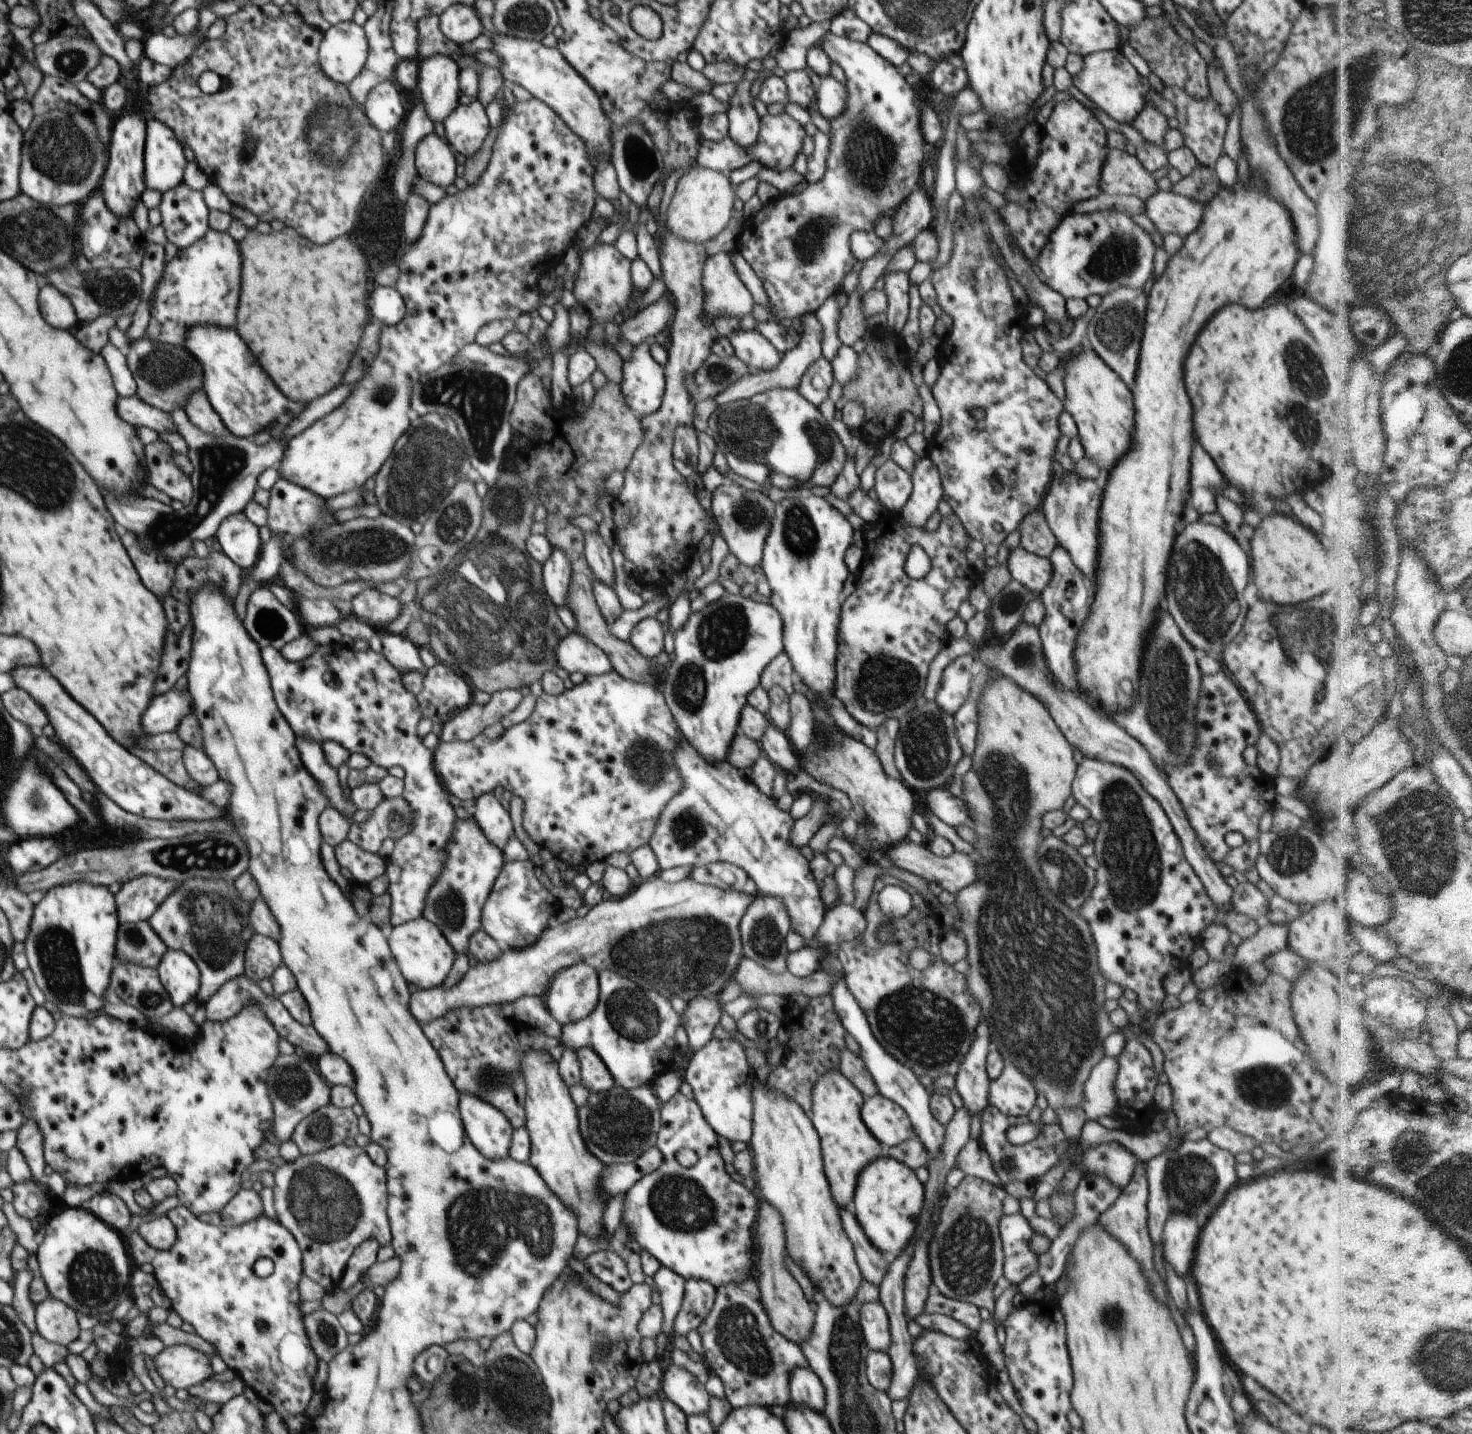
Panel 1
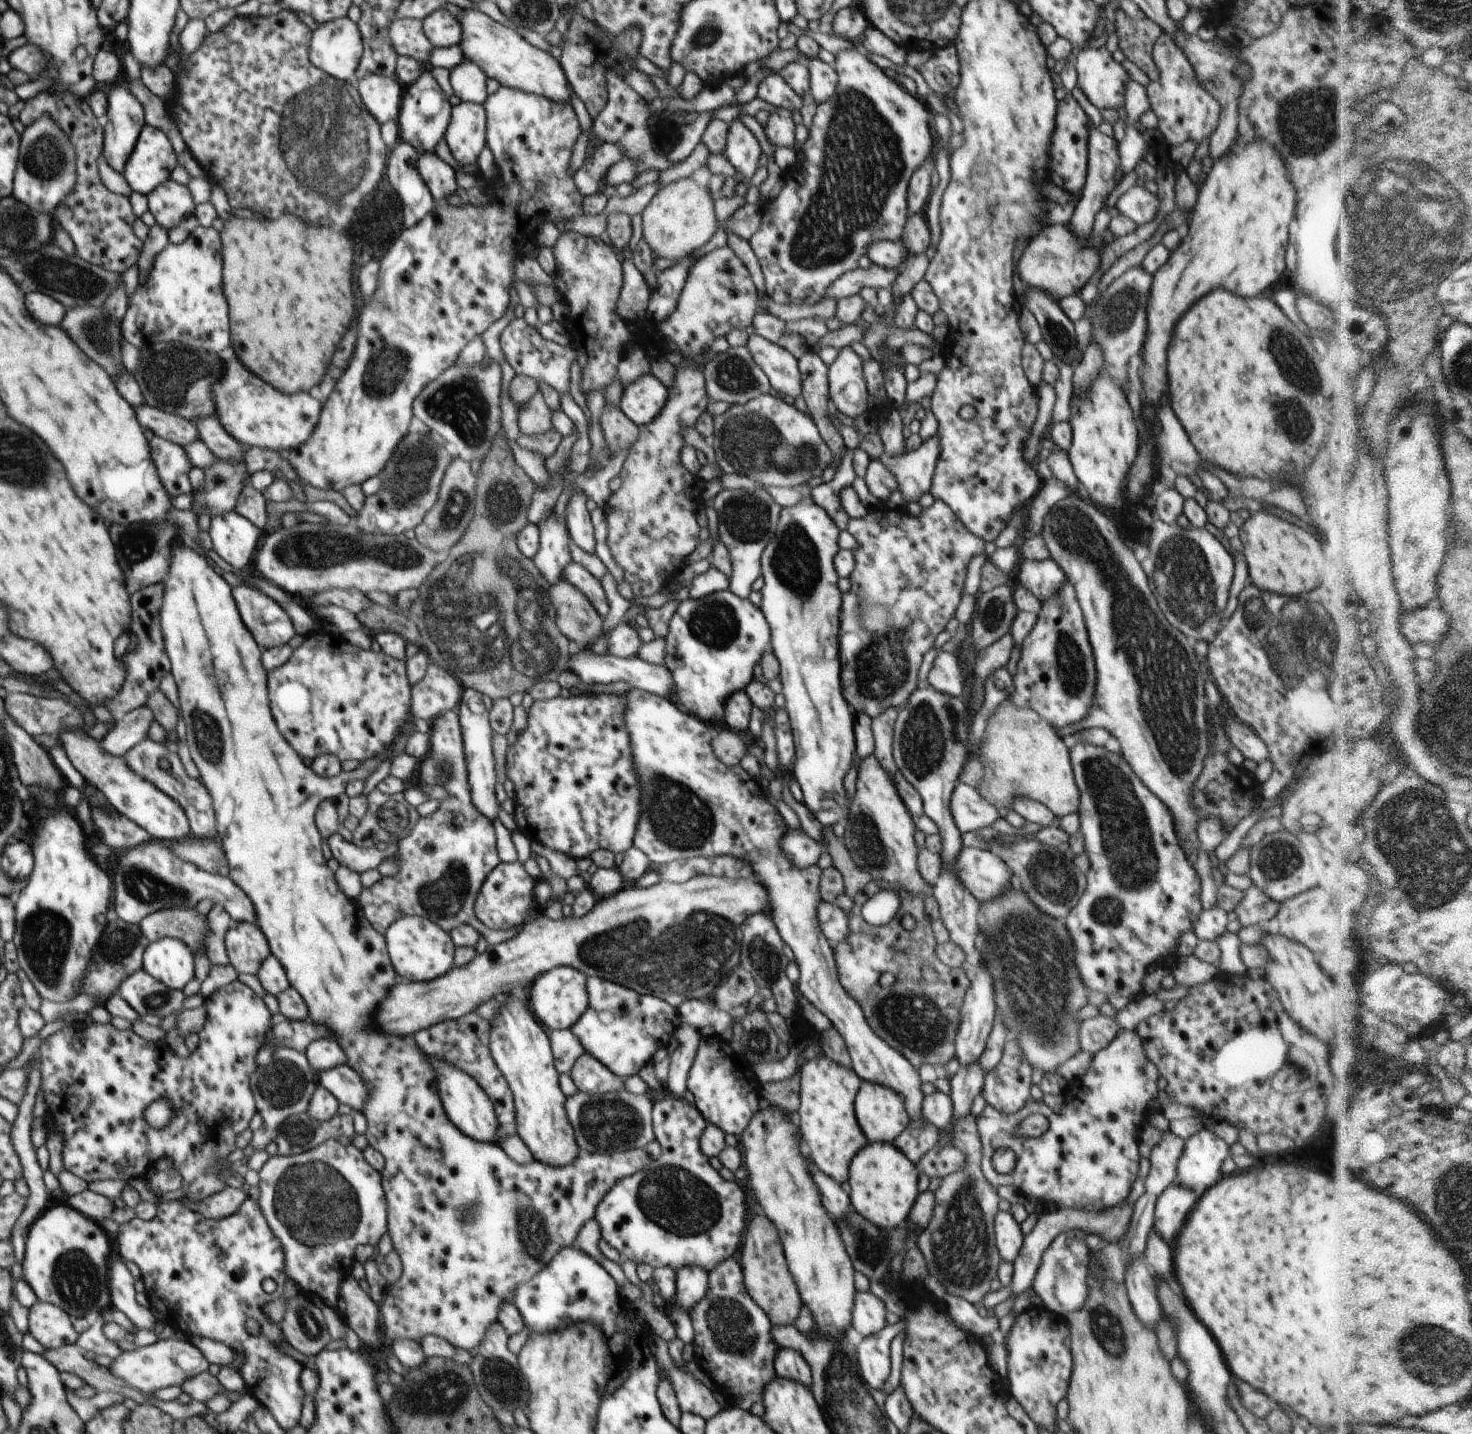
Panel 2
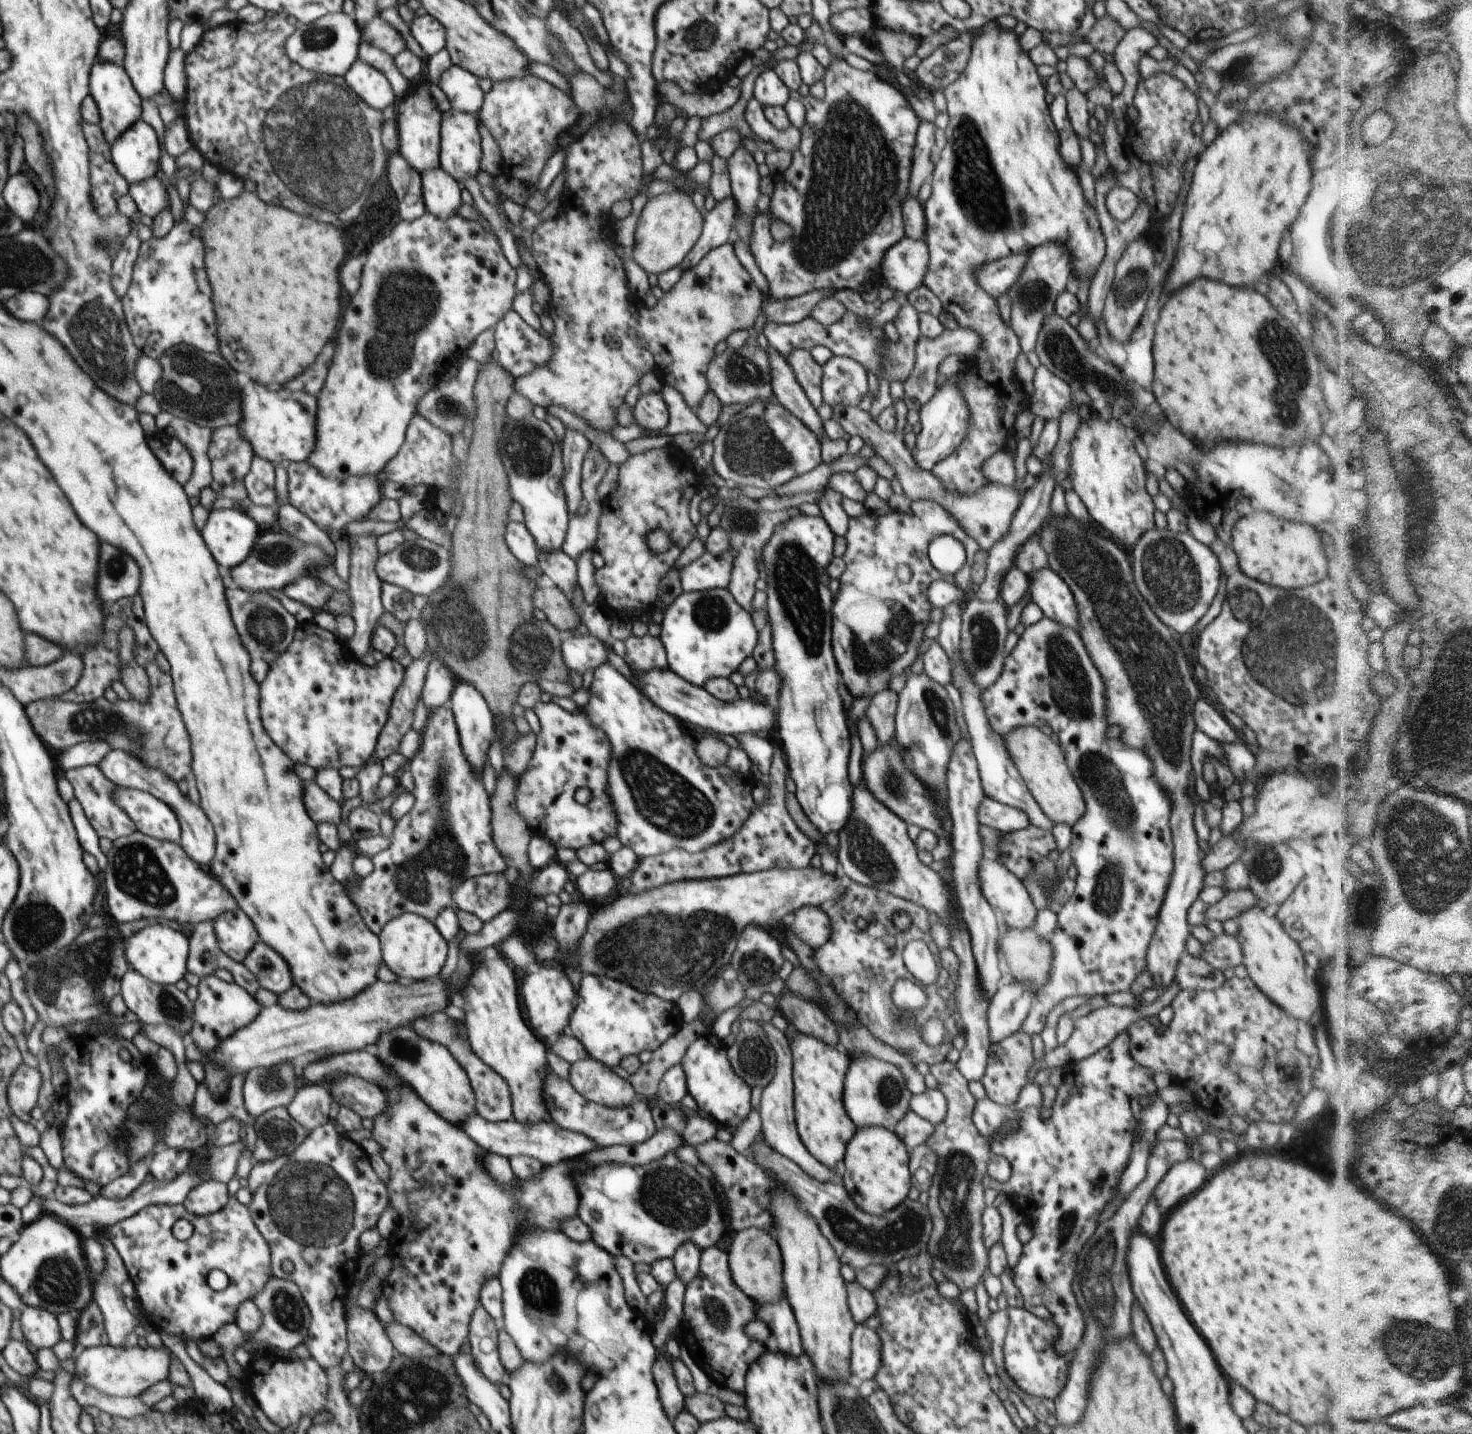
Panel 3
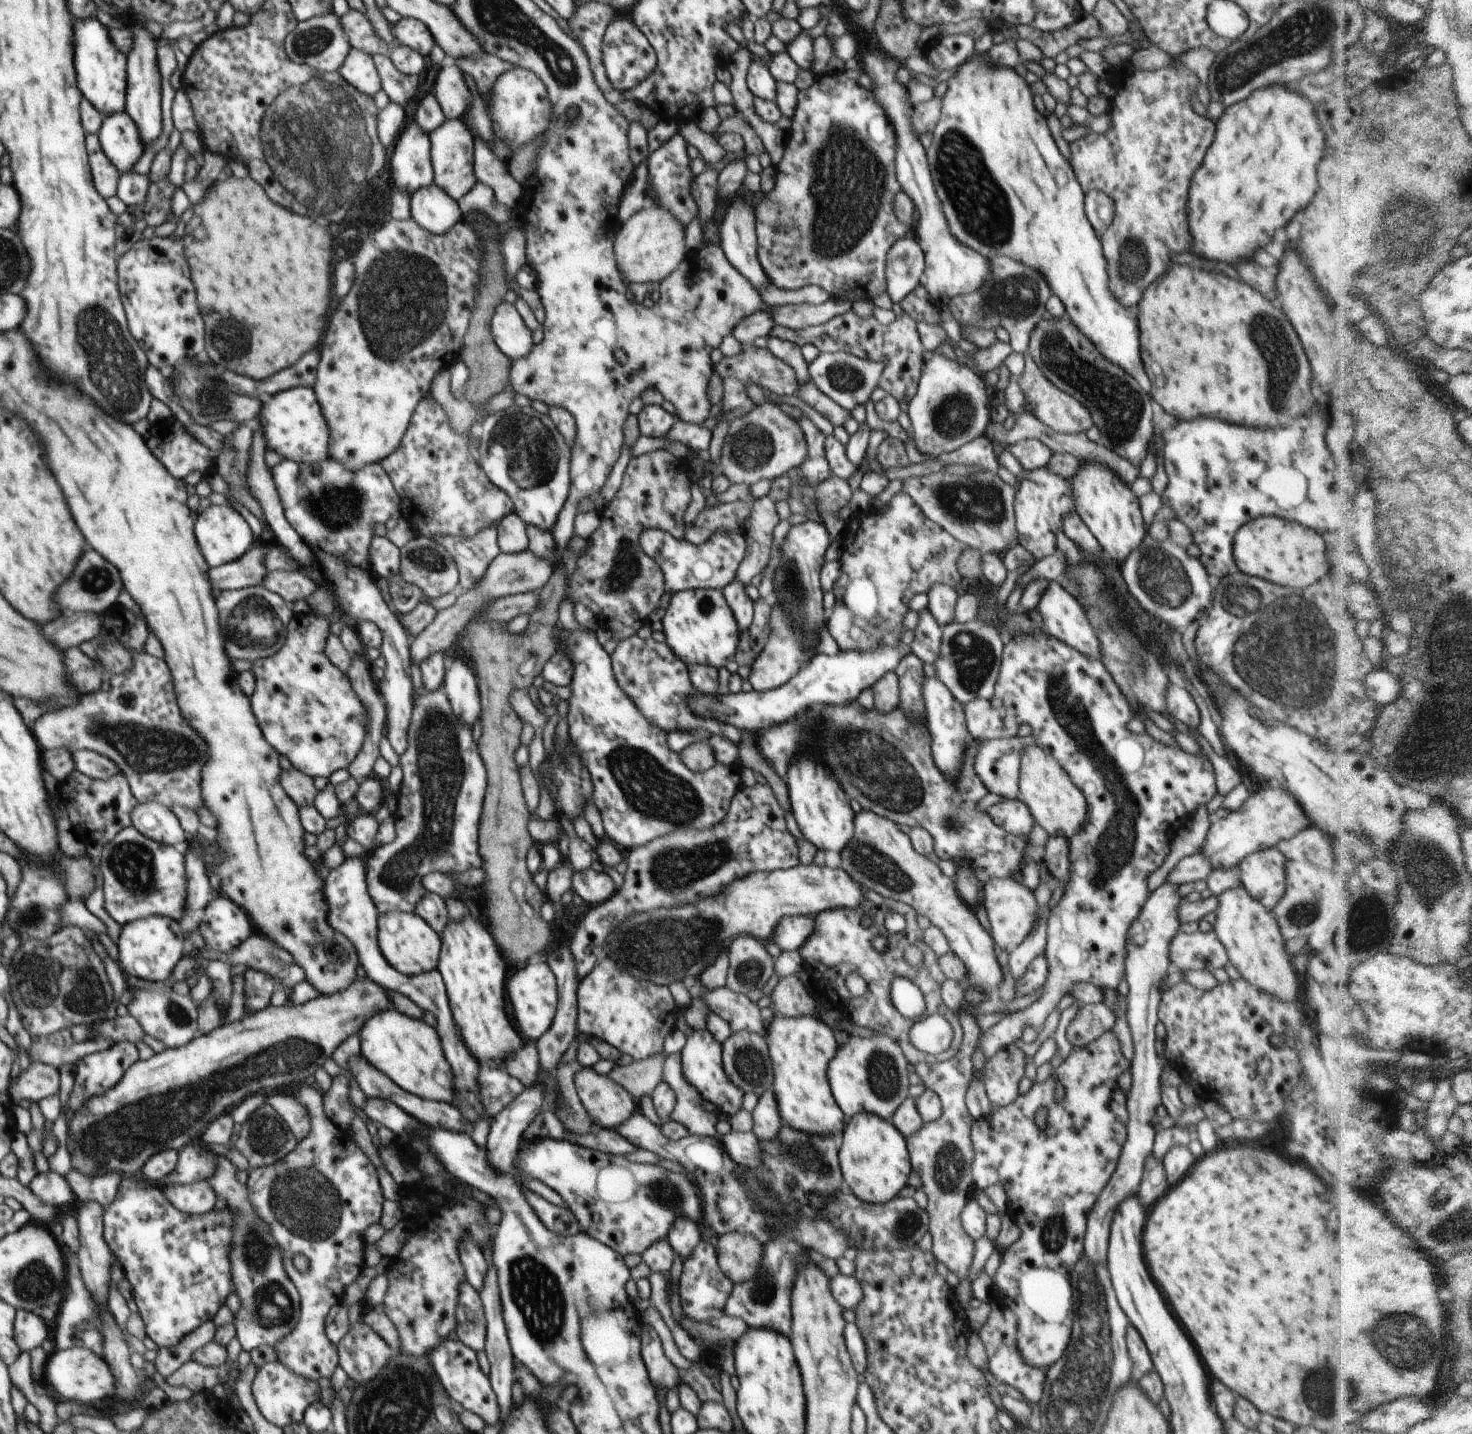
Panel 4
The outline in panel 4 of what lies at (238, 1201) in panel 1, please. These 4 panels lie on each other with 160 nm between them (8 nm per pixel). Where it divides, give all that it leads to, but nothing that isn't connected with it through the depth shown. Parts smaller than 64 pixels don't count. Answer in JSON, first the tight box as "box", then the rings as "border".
{"box":[162,1181,218,1215],"border":[[[208,1181],[187,1185],[168,1185],[162,1188],[164,1196],[187,1215],[203,1215],[214,1210],[218,1199]]]}

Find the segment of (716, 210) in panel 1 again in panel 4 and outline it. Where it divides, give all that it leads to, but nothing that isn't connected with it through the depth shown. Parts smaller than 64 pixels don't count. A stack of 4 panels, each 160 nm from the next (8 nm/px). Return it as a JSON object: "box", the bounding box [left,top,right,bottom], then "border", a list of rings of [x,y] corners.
{"box":[614,203,688,282],"border":[[[648,203],[640,212],[637,212],[626,222],[617,227],[614,250],[619,272],[626,275],[626,282],[662,282],[688,255],[684,242],[685,226],[677,219],[673,212],[662,208],[655,203]]]}

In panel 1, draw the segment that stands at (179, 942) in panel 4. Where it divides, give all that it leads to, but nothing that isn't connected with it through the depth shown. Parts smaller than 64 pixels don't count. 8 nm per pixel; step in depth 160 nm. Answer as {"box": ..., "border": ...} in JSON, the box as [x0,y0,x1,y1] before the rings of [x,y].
{"box":[157,949,201,1007],"border":[[[168,949],[157,971],[175,1007],[195,1000],[201,985],[201,972],[195,960],[184,951]]]}

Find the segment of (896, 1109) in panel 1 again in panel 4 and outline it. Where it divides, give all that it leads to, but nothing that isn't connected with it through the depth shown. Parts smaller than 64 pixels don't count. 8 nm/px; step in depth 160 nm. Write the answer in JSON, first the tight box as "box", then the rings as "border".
{"box":[827,1032,910,1120],"border":[[[878,1032],[874,1038],[870,1039],[852,1035],[844,1044],[840,1044],[833,1059],[829,1062],[827,1077],[833,1097],[845,1114],[846,1120],[850,1120],[859,1113],[870,1113],[883,1119],[890,1118],[901,1102],[910,1096],[908,1093],[909,1073],[906,1069],[909,1063],[905,1048],[889,1036]]]}

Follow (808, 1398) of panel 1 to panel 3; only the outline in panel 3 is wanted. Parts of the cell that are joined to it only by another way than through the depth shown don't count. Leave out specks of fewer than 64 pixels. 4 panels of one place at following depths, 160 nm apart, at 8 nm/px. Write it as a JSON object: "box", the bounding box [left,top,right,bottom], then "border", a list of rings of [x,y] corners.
{"box":[753,1296,804,1356],"border":[[[786,1296],[766,1304],[754,1301],[753,1309],[756,1310],[756,1321],[766,1322],[766,1328],[770,1328],[770,1338],[765,1343],[767,1350],[788,1356],[804,1355],[798,1326]]]}

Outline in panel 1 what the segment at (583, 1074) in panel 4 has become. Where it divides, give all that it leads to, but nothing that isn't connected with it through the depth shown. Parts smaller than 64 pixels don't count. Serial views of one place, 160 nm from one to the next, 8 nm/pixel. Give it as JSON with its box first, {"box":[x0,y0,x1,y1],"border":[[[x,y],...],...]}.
{"box":[576,1047,615,1093],"border":[[[582,1047],[576,1051],[581,1068],[581,1084],[591,1093],[610,1090],[615,1085],[610,1071],[592,1048]]]}

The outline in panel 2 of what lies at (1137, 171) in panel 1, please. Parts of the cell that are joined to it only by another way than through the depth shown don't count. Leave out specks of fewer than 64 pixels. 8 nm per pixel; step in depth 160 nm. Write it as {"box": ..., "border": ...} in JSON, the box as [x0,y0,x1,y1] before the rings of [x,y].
{"box":[1070,124,1124,239],"border":[[[1091,124],[1088,139],[1089,148],[1089,167],[1087,170],[1087,181],[1085,182],[1083,191],[1074,210],[1074,216],[1070,220],[1074,232],[1080,236],[1079,239],[1090,238],[1092,233],[1092,225],[1094,224],[1094,216],[1100,212],[1106,203],[1108,195],[1118,183],[1124,178],[1123,170],[1121,169],[1121,160],[1118,152],[1118,142],[1114,137],[1104,135],[1098,127]]]}

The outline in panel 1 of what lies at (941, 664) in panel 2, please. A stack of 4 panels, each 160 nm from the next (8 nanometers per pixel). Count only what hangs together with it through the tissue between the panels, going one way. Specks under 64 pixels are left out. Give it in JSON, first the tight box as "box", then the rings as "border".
{"box":[935,654,974,716],"border":[[[972,654],[962,655],[949,663],[943,671],[935,703],[950,716],[956,714],[970,698],[972,664],[974,664]]]}

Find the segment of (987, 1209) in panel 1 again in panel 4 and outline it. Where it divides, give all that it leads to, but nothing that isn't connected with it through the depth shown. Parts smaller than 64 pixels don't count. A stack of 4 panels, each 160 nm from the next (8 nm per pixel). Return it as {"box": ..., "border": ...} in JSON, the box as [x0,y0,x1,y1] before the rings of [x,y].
{"box":[906,1009,982,1281],"border":[[[962,1009],[956,1014],[963,1028],[963,1040],[955,1056],[943,1062],[914,1062],[916,1073],[924,1081],[925,1088],[933,1090],[940,1097],[943,1113],[938,1120],[923,1123],[922,1128],[911,1137],[906,1137],[906,1140],[911,1167],[921,1176],[921,1188],[928,1197],[926,1210],[929,1214],[931,1251],[950,1272],[964,1281],[968,1278],[974,1256],[974,1240],[964,1230],[961,1212],[976,1190],[971,1173],[971,1162],[975,1155],[971,1139],[973,1117],[964,1097],[974,1072],[972,1054],[979,1046],[982,1032],[974,1015],[968,1015]]]}

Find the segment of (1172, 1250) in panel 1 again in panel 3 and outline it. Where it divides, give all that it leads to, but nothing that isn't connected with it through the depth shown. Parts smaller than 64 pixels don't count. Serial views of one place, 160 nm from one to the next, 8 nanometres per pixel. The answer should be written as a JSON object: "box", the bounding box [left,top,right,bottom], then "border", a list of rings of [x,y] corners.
{"box":[1154,1158,1210,1210],"border":[[[1192,1158],[1174,1164],[1154,1190],[1154,1198],[1162,1210],[1176,1208],[1178,1202],[1200,1190],[1210,1176],[1201,1162]]]}

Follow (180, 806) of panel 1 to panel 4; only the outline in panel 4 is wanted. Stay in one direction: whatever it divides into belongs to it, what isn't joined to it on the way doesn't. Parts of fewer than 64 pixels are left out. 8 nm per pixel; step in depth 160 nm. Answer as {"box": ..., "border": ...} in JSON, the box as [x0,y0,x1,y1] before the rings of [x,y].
{"box":[131,802,188,845],"border":[[[157,802],[136,803],[131,812],[132,826],[146,838],[163,845],[188,840],[178,818],[167,806]]]}

